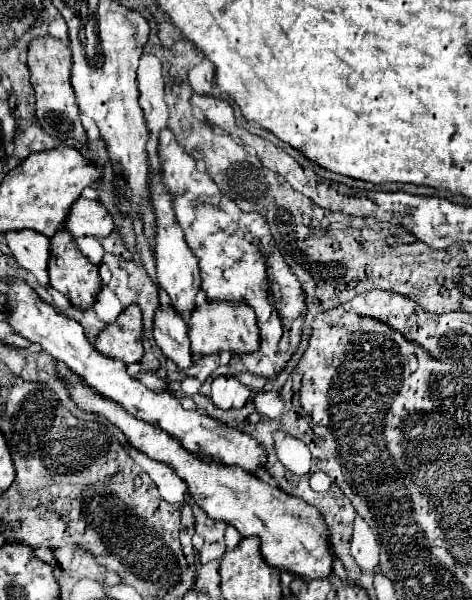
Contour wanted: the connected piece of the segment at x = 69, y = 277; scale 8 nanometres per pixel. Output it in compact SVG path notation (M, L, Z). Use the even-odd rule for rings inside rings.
M58 231L50 239L50 261L48 261L48 273L50 273L50 285L60 291L64 297L70 299L74 307L88 309L94 305L98 291L102 289L102 281L98 275L98 265L92 265L80 249L74 245L74 237L68 231Z

